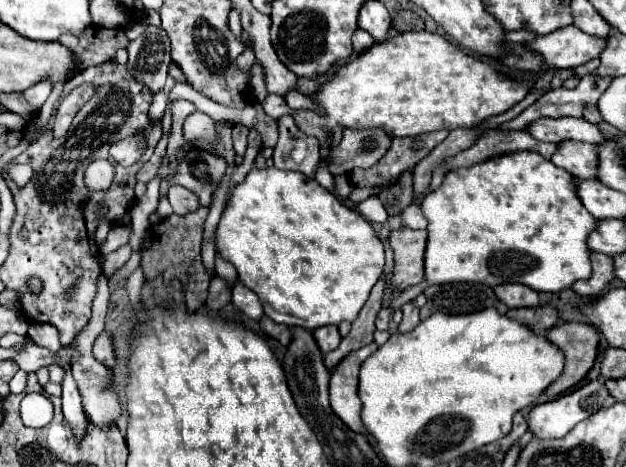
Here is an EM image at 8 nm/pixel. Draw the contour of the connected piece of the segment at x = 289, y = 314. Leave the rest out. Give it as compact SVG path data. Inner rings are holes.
M253 166L249 170L249 174L245 176L243 182L235 184L235 188L231 190L231 198L223 210L223 216L219 220L219 226L215 230L215 238L213 238L213 244L215 244L215 250L217 254L231 262L235 268L237 268L237 274L239 274L239 280L245 288L253 290L259 298L261 298L261 304L263 304L263 312L265 316L269 316L273 322L277 324L285 324L285 326L303 326L303 328L319 328L319 326L325 326L325 324L339 324L343 320L347 322L353 322L359 314L359 310L363 308L363 304L367 302L369 298L369 292L371 288L377 284L377 280L381 278L381 272L383 272L383 266L385 266L385 252L383 252L383 244L381 240L375 236L373 232L373 226L371 222L367 222L361 214L357 214L355 210L349 210L345 208L331 192L327 192L325 188L321 188L313 178L307 178L305 174L301 172L289 172L289 170L279 170L279 168L257 168Z

